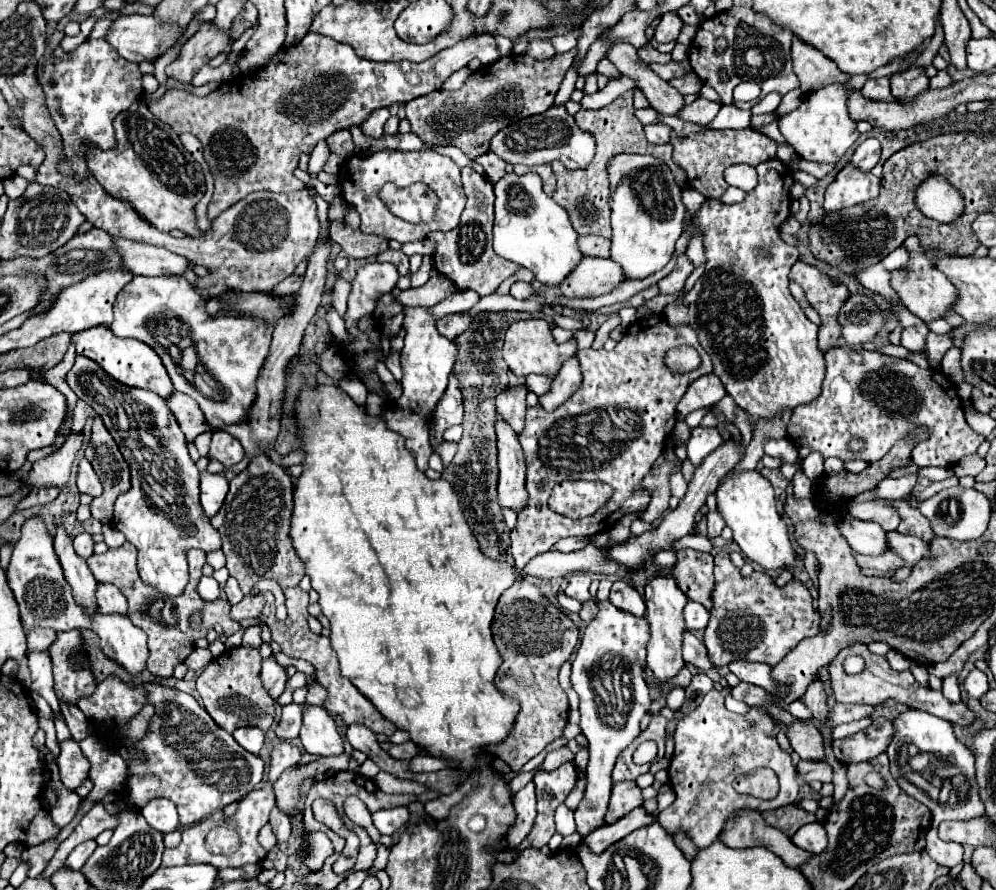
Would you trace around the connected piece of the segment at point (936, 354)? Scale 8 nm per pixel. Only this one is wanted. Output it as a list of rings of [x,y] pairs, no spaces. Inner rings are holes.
[[[929,331],[924,351],[927,353],[930,366],[933,368],[940,367],[944,354],[951,347],[953,347],[951,333],[938,335]]]

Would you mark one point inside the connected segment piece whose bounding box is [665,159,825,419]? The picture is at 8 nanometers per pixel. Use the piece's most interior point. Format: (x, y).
(763, 348)

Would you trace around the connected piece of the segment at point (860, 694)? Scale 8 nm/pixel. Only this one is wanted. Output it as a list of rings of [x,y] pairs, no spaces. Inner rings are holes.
[[[857,643],[857,645],[851,645],[851,647],[845,647],[831,663],[829,663],[829,681],[831,681],[831,691],[835,695],[835,701],[837,703],[859,703],[859,705],[881,705],[883,701],[887,699],[897,699],[909,707],[915,707],[915,709],[921,709],[921,711],[927,711],[935,717],[941,717],[941,719],[947,719],[951,723],[959,723],[959,725],[969,725],[973,721],[973,713],[967,709],[967,705],[961,701],[961,703],[949,703],[941,691],[933,691],[933,689],[925,689],[921,687],[913,673],[911,671],[895,671],[891,669],[889,661],[885,655],[875,655],[867,649],[867,645],[863,643]],[[849,656],[859,656],[865,659],[865,669],[857,675],[849,675],[845,673],[843,669],[843,661]]]

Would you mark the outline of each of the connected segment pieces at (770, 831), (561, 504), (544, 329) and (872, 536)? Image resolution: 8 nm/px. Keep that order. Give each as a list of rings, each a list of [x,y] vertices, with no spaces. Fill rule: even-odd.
[[[743,811],[735,821],[729,821],[725,831],[719,837],[723,843],[735,849],[745,849],[745,847],[765,847],[779,855],[789,867],[799,869],[805,859],[811,859],[813,853],[797,847],[791,837],[787,837],[783,831],[777,831],[775,827],[767,825],[757,811]]]
[[[561,481],[549,497],[549,507],[565,517],[581,519],[593,515],[611,493],[611,487],[601,481]]]
[[[521,319],[513,321],[505,331],[505,345],[503,345],[503,359],[515,375],[527,377],[529,373],[539,375],[557,375],[563,361],[577,353],[577,341],[569,339],[565,345],[557,345],[551,337],[551,327],[545,319]]]
[[[847,513],[837,521],[837,527],[839,527],[841,535],[845,535],[849,547],[855,553],[879,555],[879,553],[883,553],[887,549],[885,531],[881,527],[877,527],[875,523],[857,519],[857,517]]]

